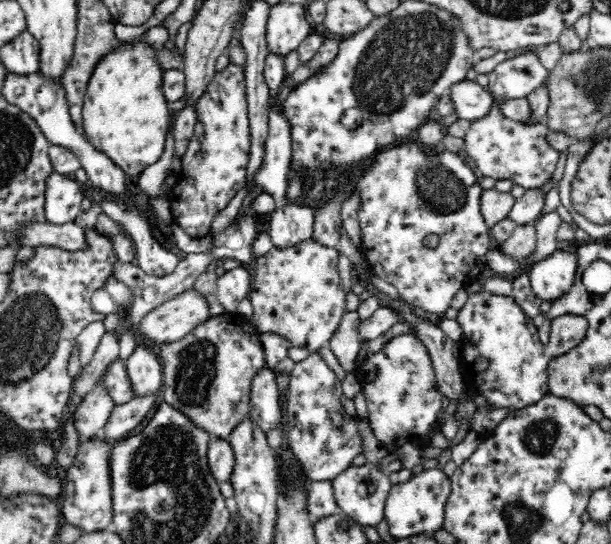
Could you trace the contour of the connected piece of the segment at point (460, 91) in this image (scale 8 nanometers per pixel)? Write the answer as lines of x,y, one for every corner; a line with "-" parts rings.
467,79
450,86
449,95
458,118
471,122
486,117
494,104
493,97
485,91
485,88
476,81
467,81

